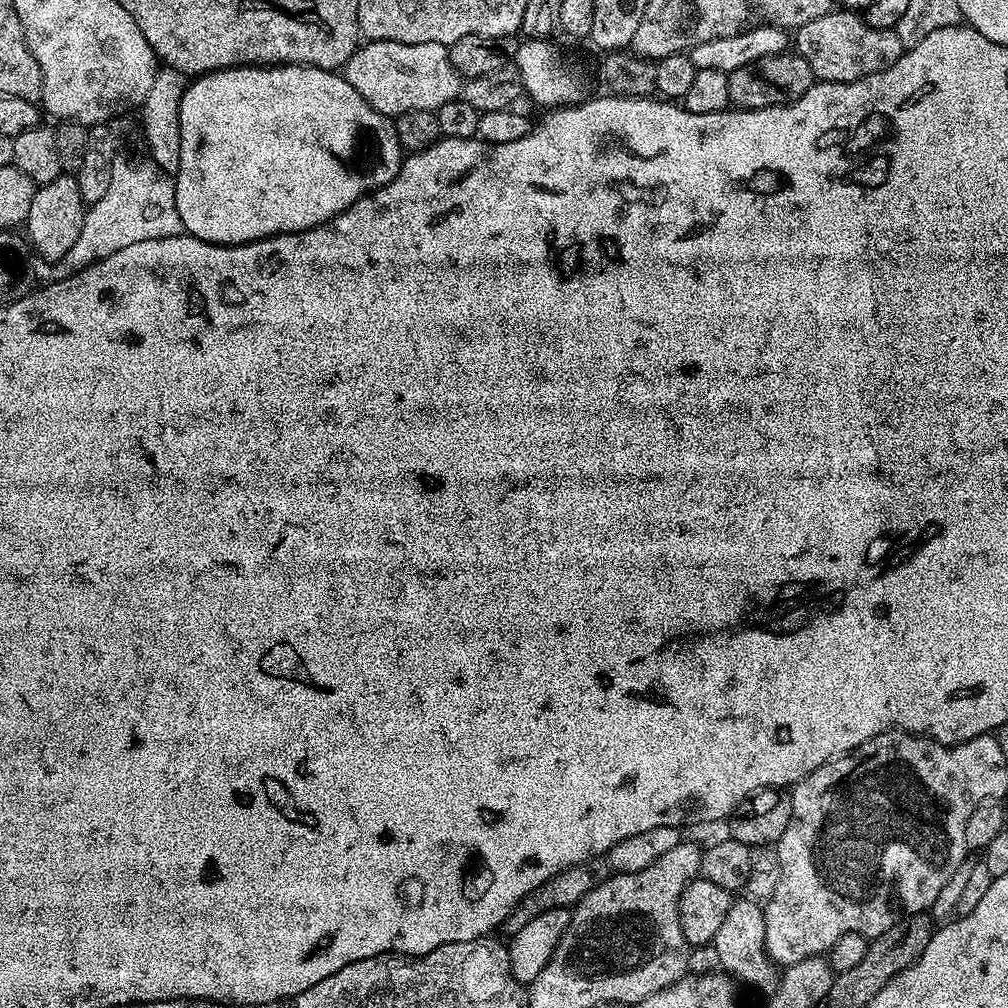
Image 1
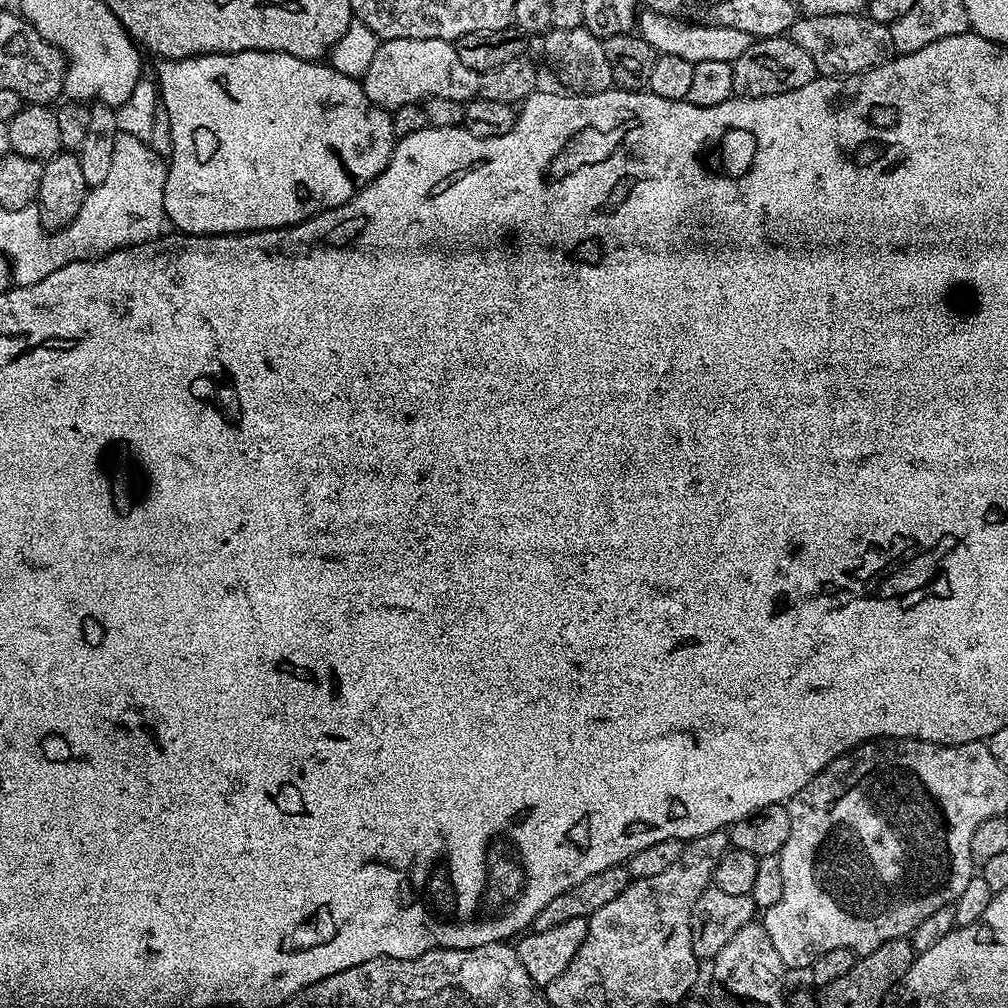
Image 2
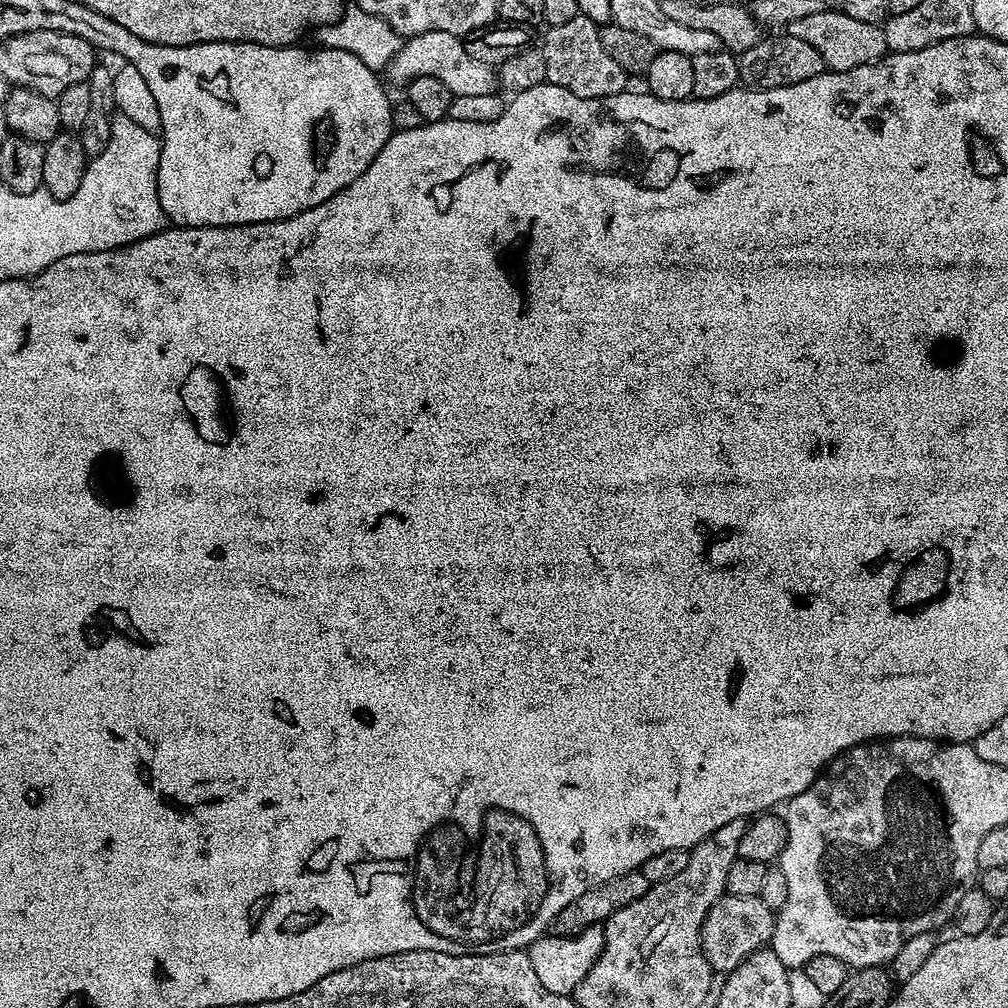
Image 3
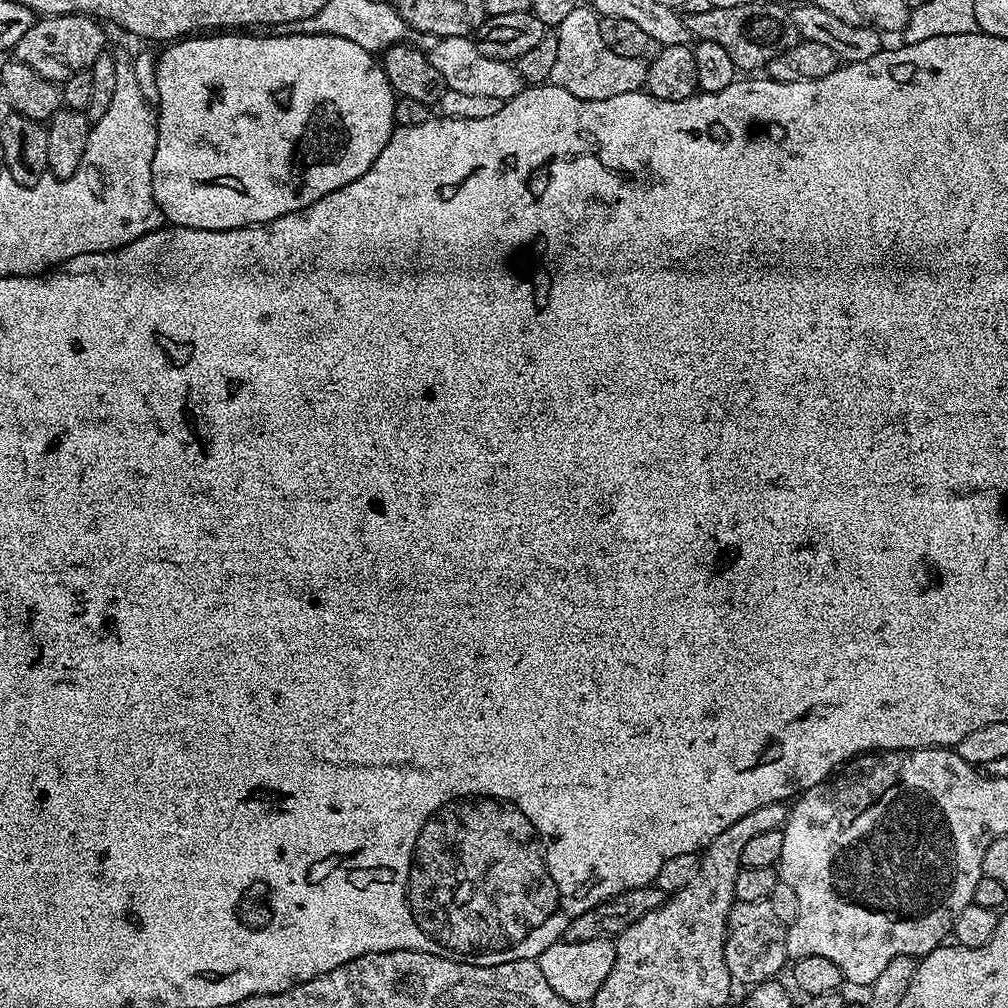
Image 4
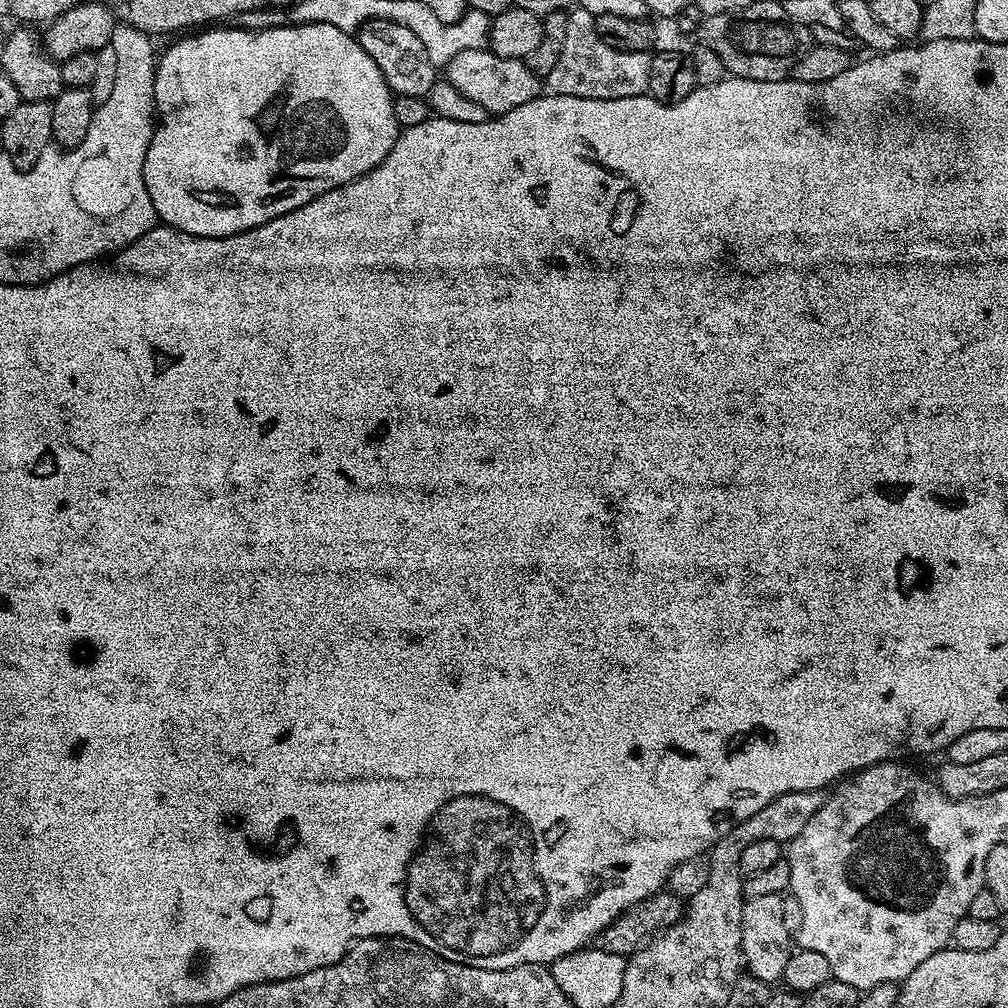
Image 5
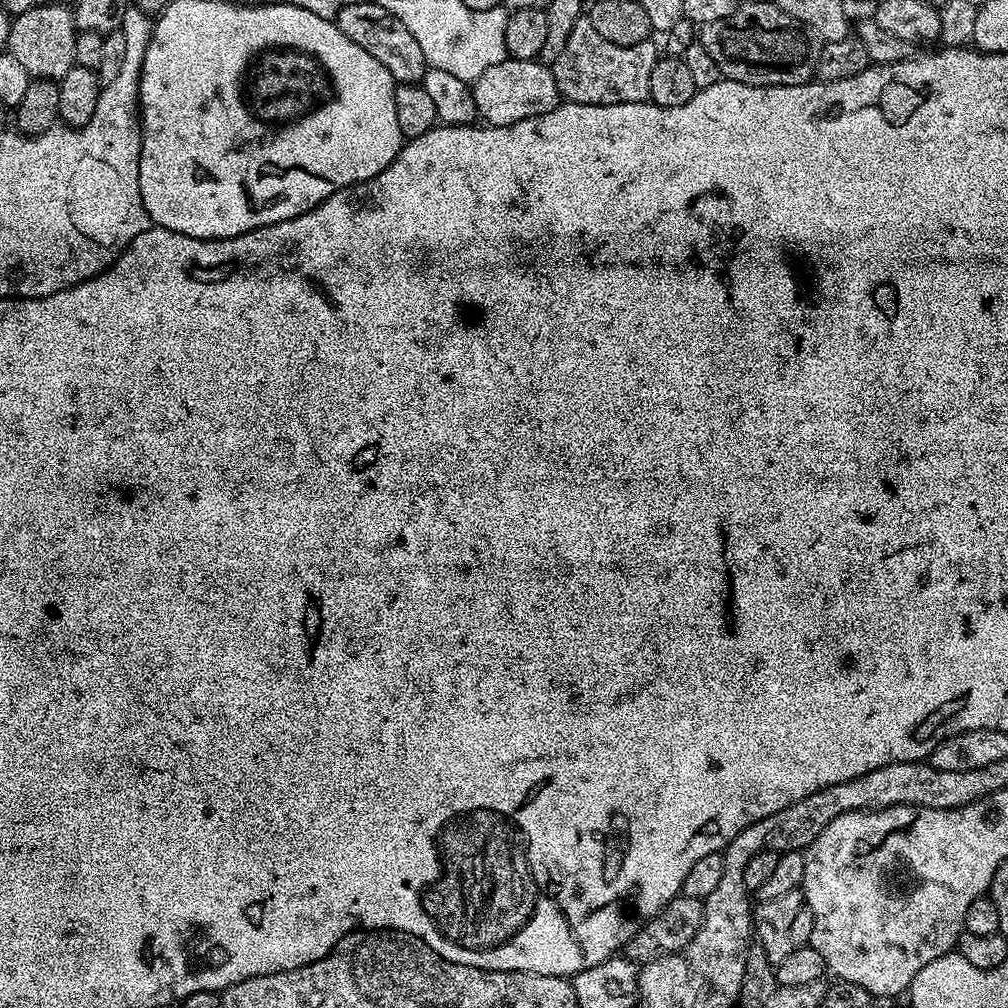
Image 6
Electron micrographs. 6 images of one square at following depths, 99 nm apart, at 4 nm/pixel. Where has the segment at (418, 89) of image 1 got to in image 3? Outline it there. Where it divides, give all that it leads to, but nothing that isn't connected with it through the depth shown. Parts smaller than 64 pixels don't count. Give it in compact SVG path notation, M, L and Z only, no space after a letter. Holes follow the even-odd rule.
M430 30L430 34L407 37L401 43L398 54L394 54L394 58L388 64L386 75L400 86L423 76L438 78L438 82L449 88L453 96L490 94L498 88L497 69L486 62L478 62L478 58L473 58L471 54L466 54L464 40L442 30Z

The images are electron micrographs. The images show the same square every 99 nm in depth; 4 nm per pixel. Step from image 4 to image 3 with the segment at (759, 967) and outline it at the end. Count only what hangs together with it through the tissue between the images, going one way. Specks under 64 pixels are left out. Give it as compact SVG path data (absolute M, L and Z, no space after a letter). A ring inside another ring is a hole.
M759 895L721 896L706 914L706 922L702 922L702 950L713 973L733 972L750 953L769 947L775 925L776 913L766 906L766 902L762 902Z

